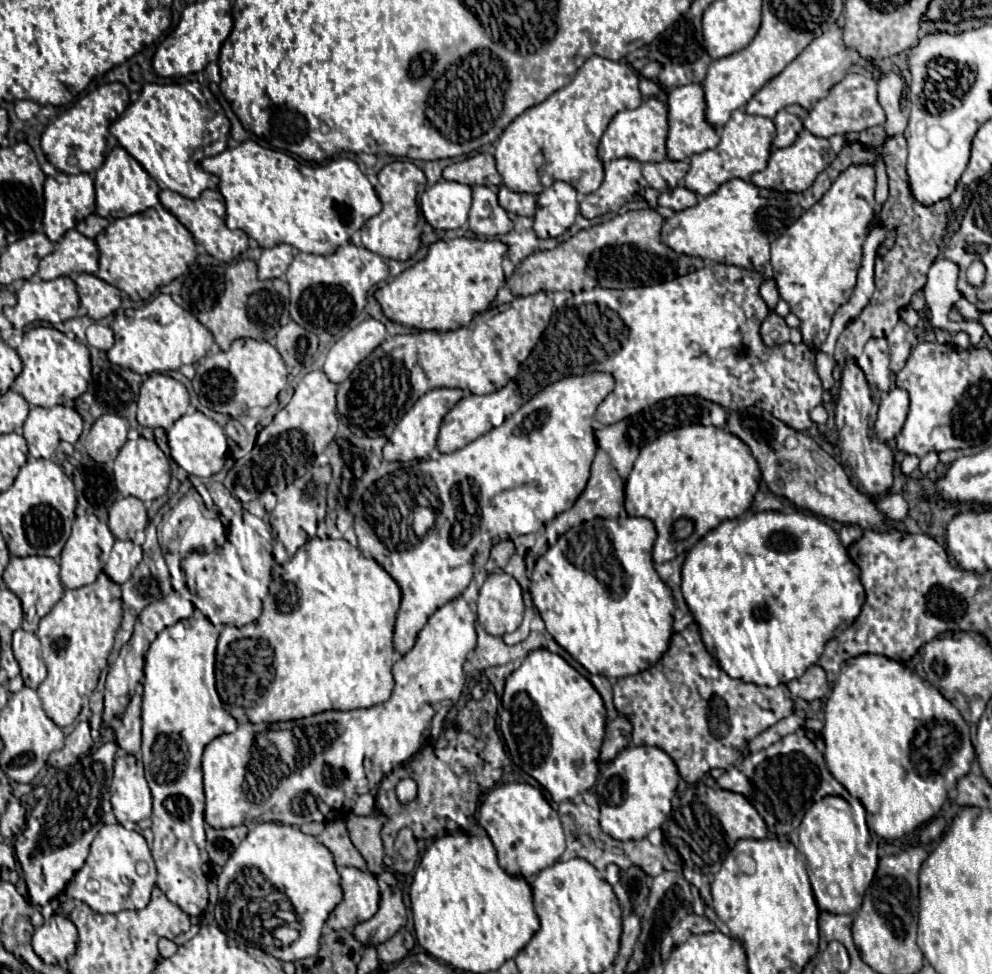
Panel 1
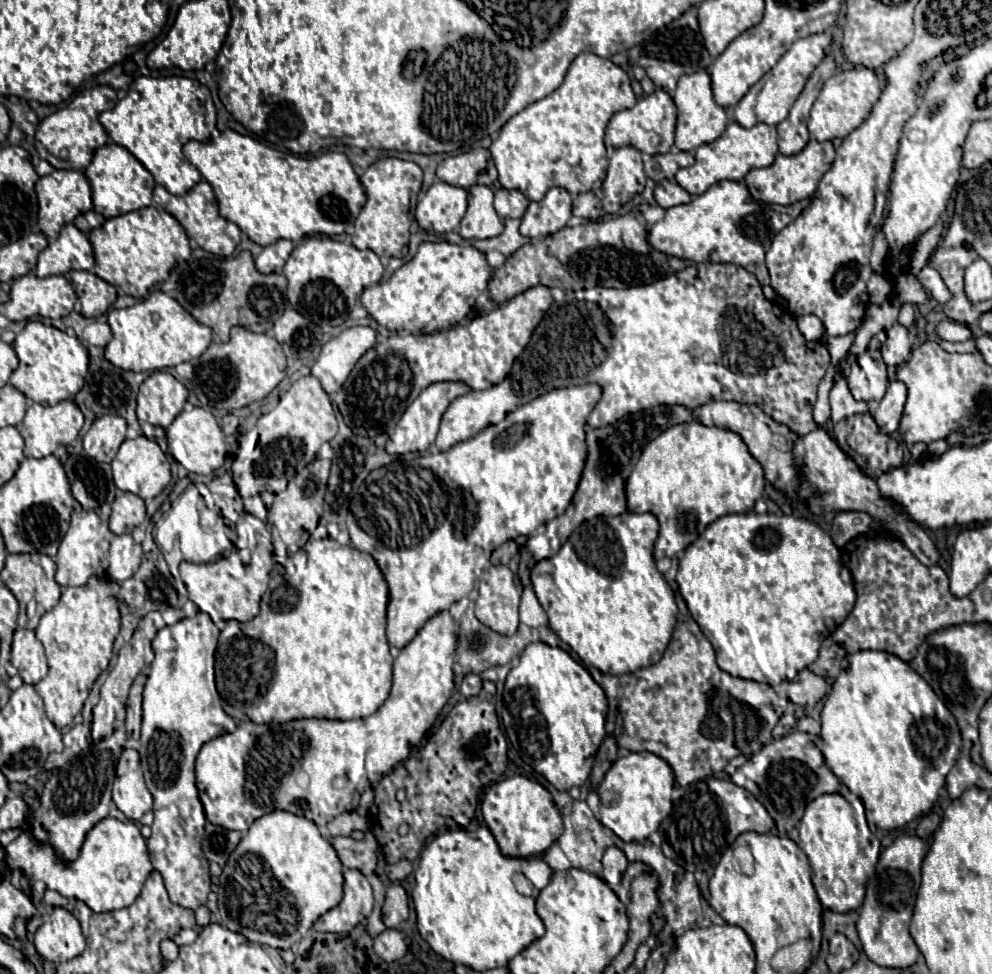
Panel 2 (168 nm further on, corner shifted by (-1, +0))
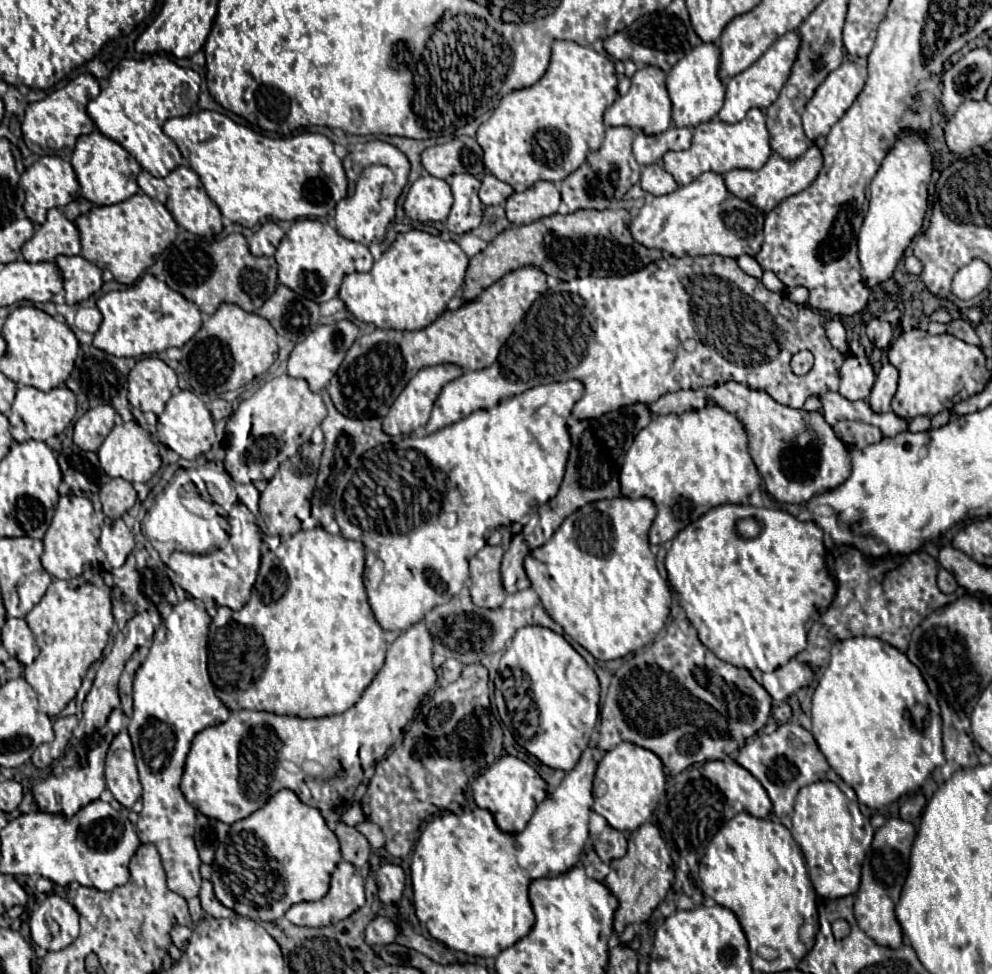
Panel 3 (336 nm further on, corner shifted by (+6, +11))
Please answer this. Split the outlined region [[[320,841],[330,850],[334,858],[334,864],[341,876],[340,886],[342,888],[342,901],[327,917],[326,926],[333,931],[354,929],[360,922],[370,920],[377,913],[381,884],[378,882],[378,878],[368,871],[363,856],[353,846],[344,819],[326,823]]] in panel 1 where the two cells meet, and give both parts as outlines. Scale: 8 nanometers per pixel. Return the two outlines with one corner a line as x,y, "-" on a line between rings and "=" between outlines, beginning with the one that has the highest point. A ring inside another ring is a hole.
336,819
326,823
321,833
320,841
330,850
334,864
338,869
342,867
355,867
362,871
368,871
367,863
359,850
353,846
344,819
=
355,867
338,869
341,876
342,901
327,917
326,926
333,931
354,929
377,913
380,887
376,876

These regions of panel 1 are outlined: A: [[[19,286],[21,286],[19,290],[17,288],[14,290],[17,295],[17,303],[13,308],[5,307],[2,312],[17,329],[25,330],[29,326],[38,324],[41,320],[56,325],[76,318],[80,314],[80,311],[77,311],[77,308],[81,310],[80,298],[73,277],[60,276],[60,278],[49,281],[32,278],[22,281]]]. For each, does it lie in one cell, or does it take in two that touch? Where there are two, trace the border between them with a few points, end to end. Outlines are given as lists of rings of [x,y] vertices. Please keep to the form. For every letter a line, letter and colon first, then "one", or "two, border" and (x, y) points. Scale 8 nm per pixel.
A: one

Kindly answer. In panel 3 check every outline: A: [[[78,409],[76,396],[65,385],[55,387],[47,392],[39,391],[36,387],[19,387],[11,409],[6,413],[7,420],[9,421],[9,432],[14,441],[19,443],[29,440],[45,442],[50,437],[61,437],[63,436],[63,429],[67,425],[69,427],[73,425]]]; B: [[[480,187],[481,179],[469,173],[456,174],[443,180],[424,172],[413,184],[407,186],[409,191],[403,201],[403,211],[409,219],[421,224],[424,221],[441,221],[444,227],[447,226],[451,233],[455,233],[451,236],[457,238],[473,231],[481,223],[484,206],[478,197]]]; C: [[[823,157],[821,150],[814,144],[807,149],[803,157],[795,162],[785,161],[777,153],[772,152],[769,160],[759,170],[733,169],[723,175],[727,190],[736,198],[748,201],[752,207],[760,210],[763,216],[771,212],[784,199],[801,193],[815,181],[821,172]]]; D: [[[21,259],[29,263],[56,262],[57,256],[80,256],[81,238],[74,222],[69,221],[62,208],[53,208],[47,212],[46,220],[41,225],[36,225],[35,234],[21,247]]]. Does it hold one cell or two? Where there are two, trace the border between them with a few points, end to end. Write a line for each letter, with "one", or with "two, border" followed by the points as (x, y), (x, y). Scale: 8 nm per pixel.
A: one
B: two, border (446, 180), (452, 193), (453, 201), (444, 224)
C: one
D: one

